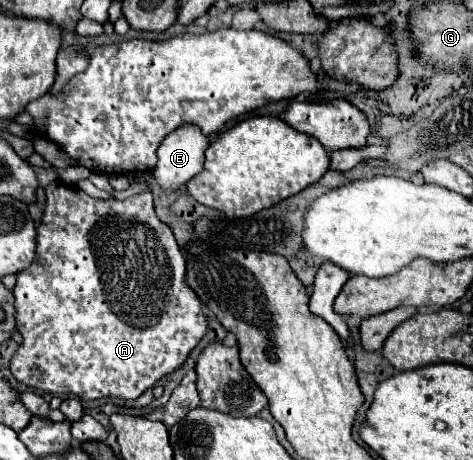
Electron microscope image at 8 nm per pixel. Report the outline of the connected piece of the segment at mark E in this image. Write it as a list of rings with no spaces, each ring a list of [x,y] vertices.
[[[179,126],[175,132],[171,132],[159,146],[157,150],[157,164],[147,176],[147,184],[157,184],[163,190],[179,190],[183,188],[195,174],[203,170],[203,160],[205,160],[205,150],[209,146],[209,138],[201,136],[201,130],[195,126]]]

